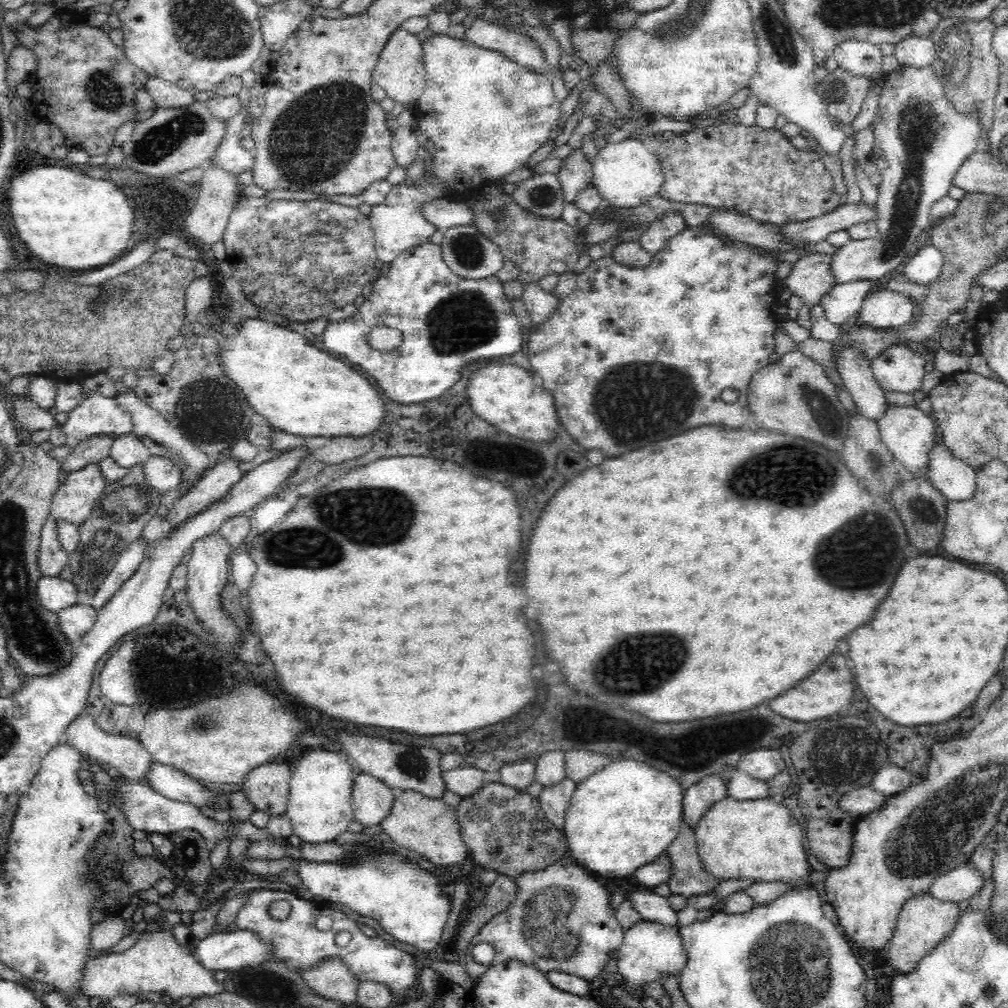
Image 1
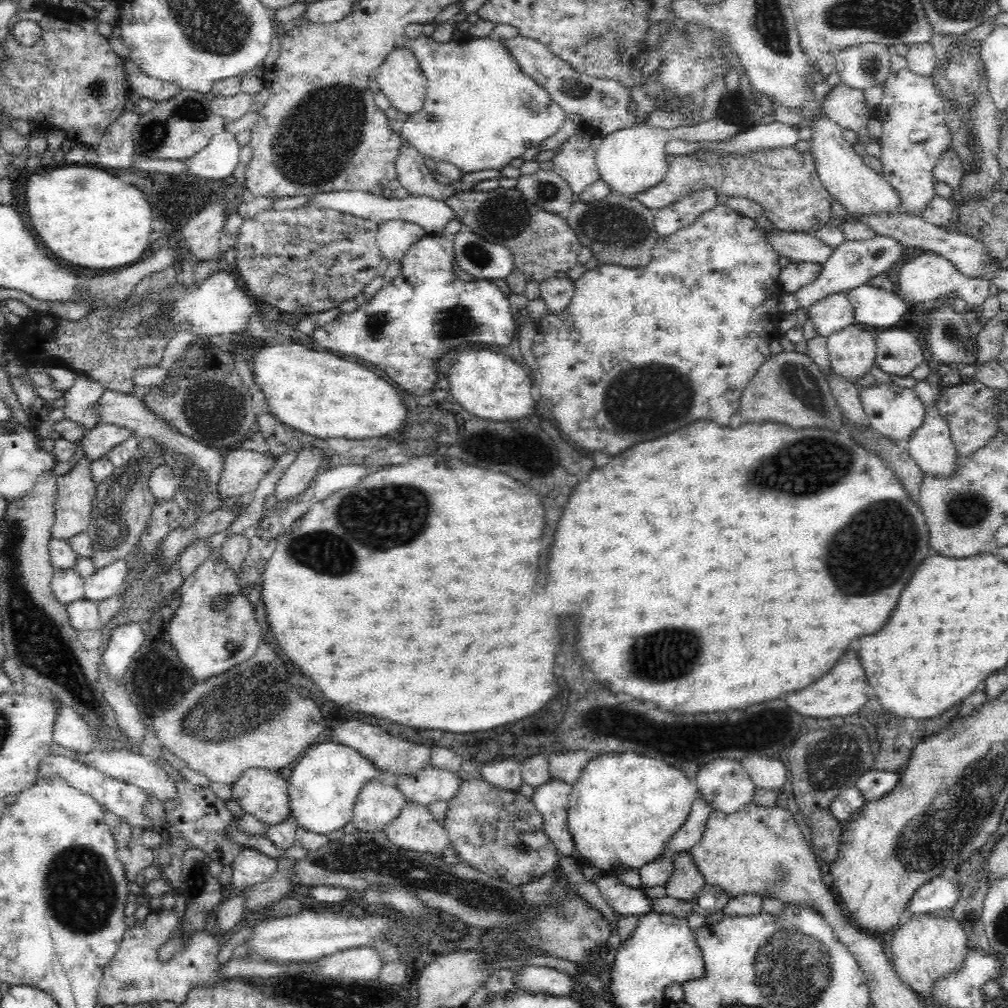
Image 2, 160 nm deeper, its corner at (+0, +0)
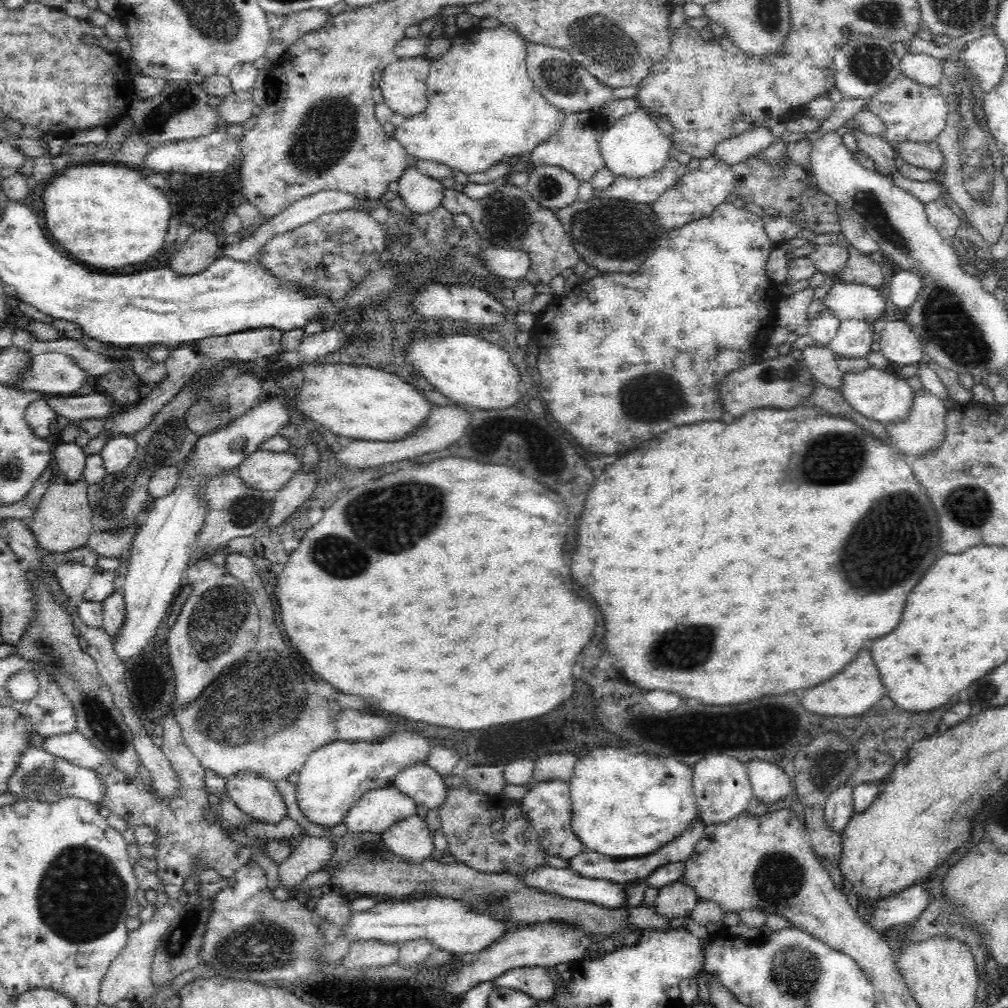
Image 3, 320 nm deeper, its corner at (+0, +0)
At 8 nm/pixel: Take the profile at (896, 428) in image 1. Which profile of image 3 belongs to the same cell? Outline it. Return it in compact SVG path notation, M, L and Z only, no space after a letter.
M868 366L862 371L848 371L842 374L842 386L838 388L838 392L846 399L851 407L866 416L882 423L900 423L908 416L908 410L912 406L912 398L914 398L912 388L904 379L898 377L890 369L882 370L873 366Z

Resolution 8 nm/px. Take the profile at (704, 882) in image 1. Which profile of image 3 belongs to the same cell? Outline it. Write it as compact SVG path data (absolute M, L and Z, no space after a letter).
M680 880L659 889L654 909L660 917L668 918L676 925L690 918L697 902L694 889Z

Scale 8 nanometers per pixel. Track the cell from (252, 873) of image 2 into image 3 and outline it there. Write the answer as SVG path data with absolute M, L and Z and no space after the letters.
M246 863L244 866L240 866L238 870L233 874L233 878L229 886L224 887L221 891L217 892L214 897L212 898L212 912L210 912L208 923L206 924L206 930L204 930L204 936L202 938L202 946L200 946L200 954L199 954L199 964L202 964L204 966L205 970L208 971L209 975L211 976L218 976L220 974L220 977L229 978L229 979L236 979L237 981L254 981L255 983L260 984L271 984L276 985L280 984L280 986L288 987L290 984L299 983L300 981L303 981L304 979L307 979L308 977L311 977L312 975L326 975L328 976L334 976L334 977L343 977L346 975L346 977L360 977L364 980L390 980L390 981L396 981L400 980L402 978L410 978L410 976L414 976L414 974L418 974L418 972L422 972L425 968L436 968L439 966L452 966L453 962L460 963L460 965L463 963L461 962L462 955L456 955L452 952L448 952L447 950L442 949L436 949L428 958L424 958L420 964L414 964L414 966L401 966L397 960L395 962L392 962L392 964L388 964L388 966L380 966L380 968L364 968L364 970L349 970L349 968L345 968L343 964L341 964L341 960L343 958L340 958L340 962L338 964L334 964L334 966L331 966L331 964L325 964L323 962L323 958L321 958L321 952L323 951L323 948L326 945L329 945L330 942L332 942L333 938L332 935L329 933L324 933L318 925L314 925L314 922L311 918L313 915L304 904L300 903L294 898L289 898L286 900L280 900L274 897L273 895L273 889L269 888L267 885L267 876L266 871L263 869L263 867L258 867L258 865L254 864L248 864Z

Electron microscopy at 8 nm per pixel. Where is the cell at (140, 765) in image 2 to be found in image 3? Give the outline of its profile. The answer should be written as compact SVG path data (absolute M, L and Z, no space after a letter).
M74 730L68 734L44 737L41 748L52 756L86 769L95 770L104 762L110 764L102 751L84 738L81 732Z

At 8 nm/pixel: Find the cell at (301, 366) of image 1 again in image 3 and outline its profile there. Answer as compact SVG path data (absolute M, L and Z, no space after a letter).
M302 364L300 370L304 374L304 384L292 400L294 410L300 414L308 414L308 418L322 424L326 430L334 432L338 437L386 442L404 439L404 436L410 436L432 412L432 404L424 396L420 396L414 386L406 384L403 378L398 378L394 373L382 372L382 369L354 364Z

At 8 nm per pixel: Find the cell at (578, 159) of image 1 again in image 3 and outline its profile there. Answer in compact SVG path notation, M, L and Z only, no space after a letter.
M594 111L565 113L560 128L531 150L531 162L535 166L559 166L568 169L578 180L590 180L599 168L605 165L600 152L600 139L606 125L602 116Z

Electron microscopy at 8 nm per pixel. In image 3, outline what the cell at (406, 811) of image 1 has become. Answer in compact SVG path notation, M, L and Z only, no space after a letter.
M418 815L400 820L381 835L383 846L402 861L420 864L430 859L435 848L433 834L426 827L425 820Z

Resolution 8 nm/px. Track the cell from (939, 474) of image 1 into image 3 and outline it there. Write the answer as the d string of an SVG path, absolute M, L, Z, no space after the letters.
M923 387L914 390L912 395L914 398L912 398L912 406L908 410L908 416L904 420L900 420L900 423L887 423L885 426L888 442L909 459L926 454L928 450L940 445L944 438L944 416L948 409L946 398L942 399Z

